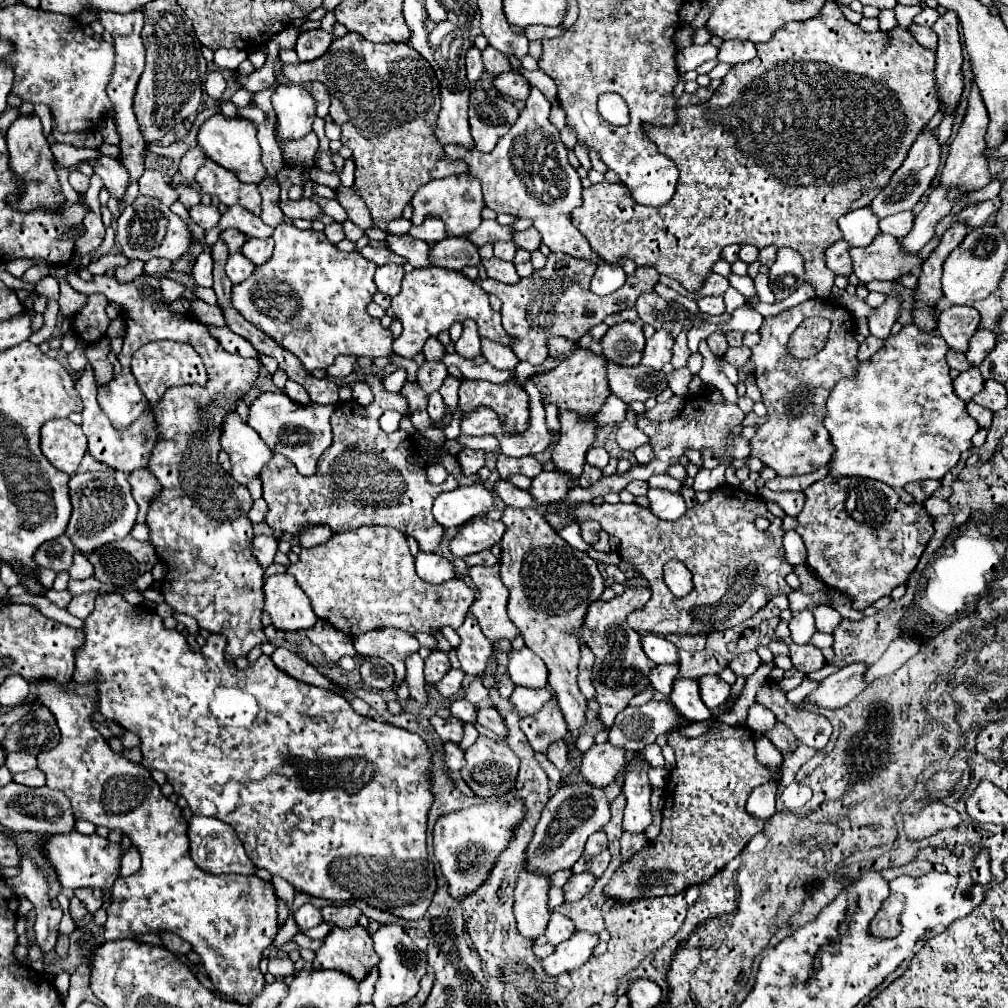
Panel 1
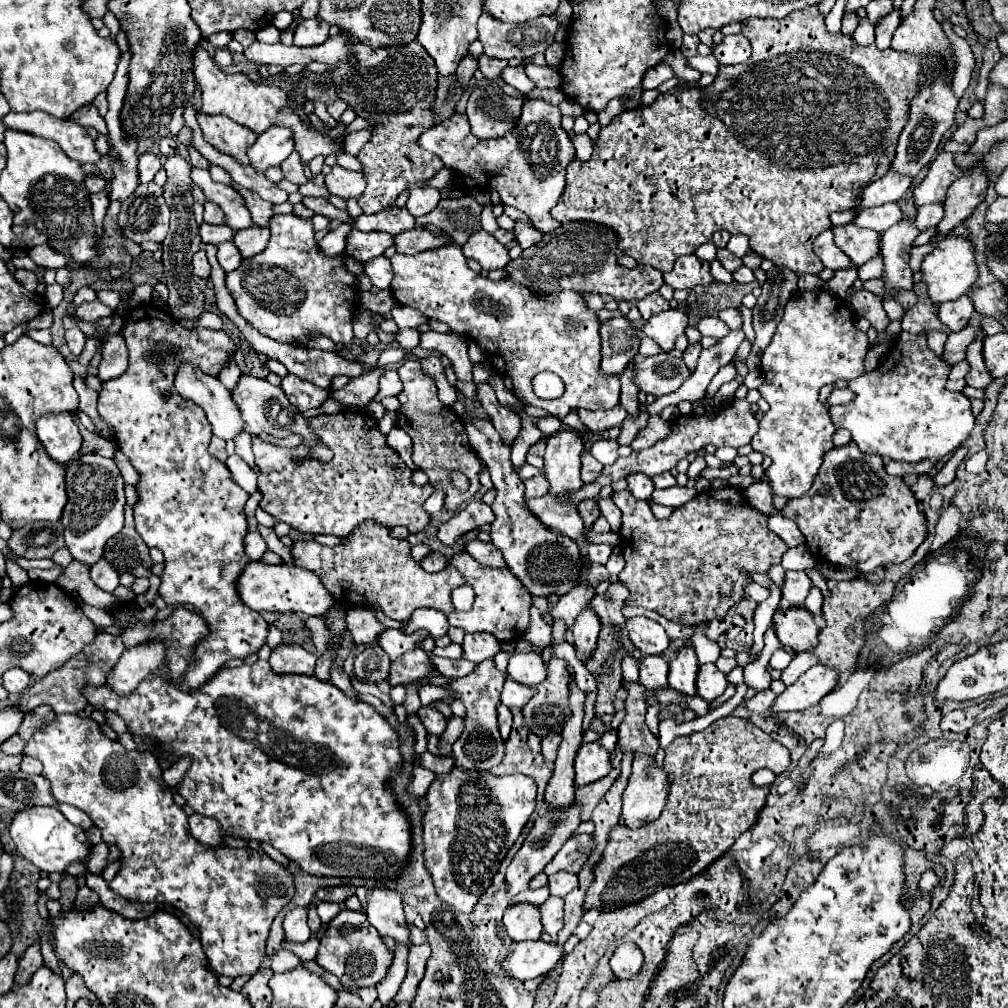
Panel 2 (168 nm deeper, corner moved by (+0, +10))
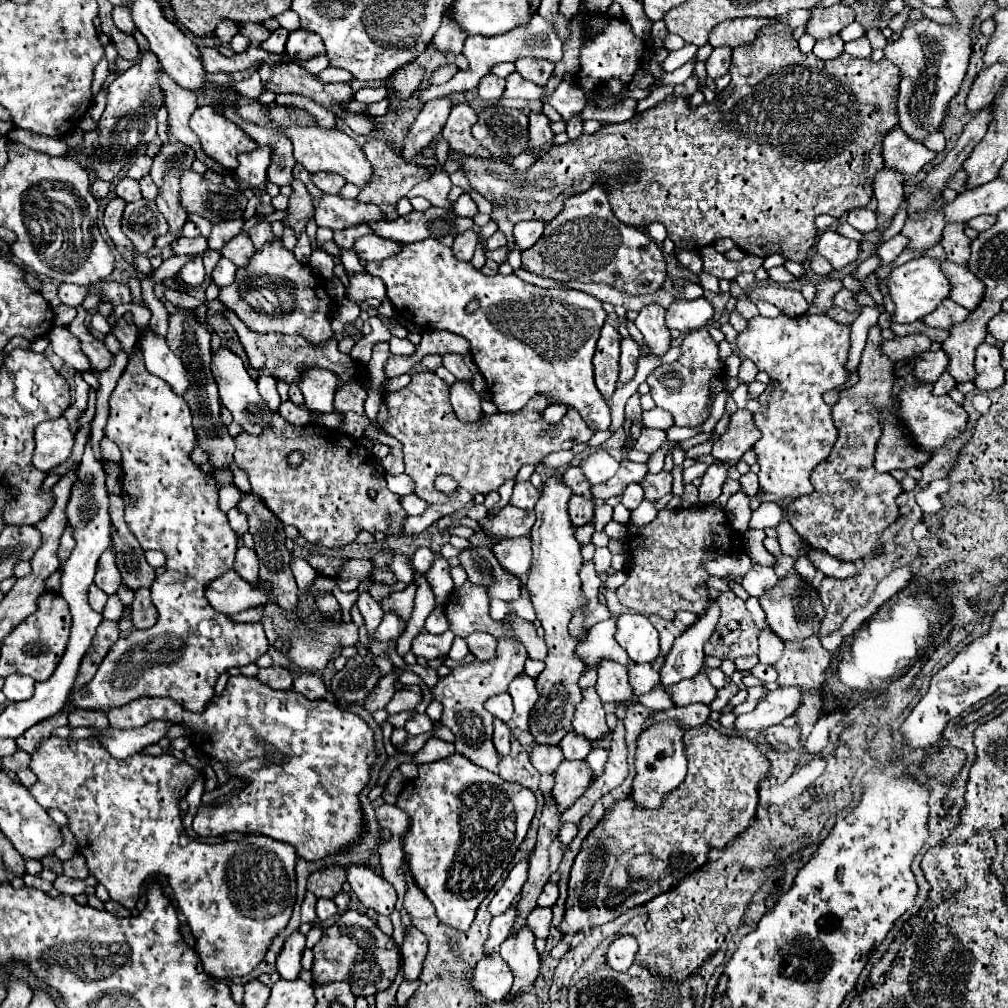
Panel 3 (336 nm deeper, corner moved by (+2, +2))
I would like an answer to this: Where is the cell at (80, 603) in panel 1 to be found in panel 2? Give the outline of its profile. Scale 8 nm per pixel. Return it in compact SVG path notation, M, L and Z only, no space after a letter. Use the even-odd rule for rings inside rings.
M104 558L90 568L90 578L104 592L114 592L114 588L118 586L118 572Z

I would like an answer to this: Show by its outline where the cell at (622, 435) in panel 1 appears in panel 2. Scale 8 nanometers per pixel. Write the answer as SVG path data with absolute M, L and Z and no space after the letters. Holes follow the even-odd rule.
M632 364L624 370L624 374L620 374L620 382L622 382L622 392L620 392L620 406L628 412L630 418L636 418L640 414L640 404L638 404L638 388L632 382Z

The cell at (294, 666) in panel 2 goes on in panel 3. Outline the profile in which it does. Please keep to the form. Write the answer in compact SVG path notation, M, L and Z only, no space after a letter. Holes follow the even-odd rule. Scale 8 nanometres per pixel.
M272 666L262 668L256 678L274 690L290 690L292 688L292 674L286 668L272 668Z

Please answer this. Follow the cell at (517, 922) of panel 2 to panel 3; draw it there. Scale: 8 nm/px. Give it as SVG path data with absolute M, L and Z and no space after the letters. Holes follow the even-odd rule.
M522 928L516 936L510 936L502 944L500 956L514 974L514 984L506 998L510 1002L516 1002L518 992L524 986L534 984L534 980L538 978L538 970L540 970L540 956L534 948L534 934L530 934L530 928Z

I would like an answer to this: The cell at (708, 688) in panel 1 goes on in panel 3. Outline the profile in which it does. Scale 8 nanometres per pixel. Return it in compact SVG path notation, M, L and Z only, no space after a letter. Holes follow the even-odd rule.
M700 672L698 676L690 678L690 680L682 680L682 682L674 684L674 688L664 688L664 690L670 696L674 706L686 706L686 704L694 704L694 702L710 704L718 692L710 684L710 680L704 672Z

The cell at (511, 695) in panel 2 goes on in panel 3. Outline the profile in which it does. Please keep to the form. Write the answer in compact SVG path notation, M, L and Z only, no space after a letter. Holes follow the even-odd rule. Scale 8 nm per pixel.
M504 692L504 694L496 694L496 696L488 698L486 704L484 704L484 708L486 708L492 716L500 718L502 722L510 722L512 712L514 712L514 708L512 708L512 700L510 700L510 694L508 694L508 692Z

